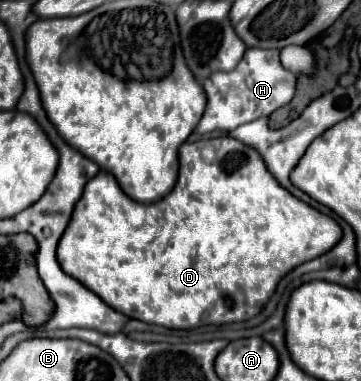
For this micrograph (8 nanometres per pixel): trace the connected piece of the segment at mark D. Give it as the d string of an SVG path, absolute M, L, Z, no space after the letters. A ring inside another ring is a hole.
M223 136L223 138L213 138L213 140L197 140L197 142L185 142L179 148L179 160L181 160L181 168L179 168L179 180L175 184L175 188L161 200L153 202L153 204L139 204L135 200L131 200L129 196L125 196L117 184L117 180L113 178L113 174L109 172L99 172L95 178L89 180L89 184L83 190L81 200L75 204L73 216L59 240L57 246L57 260L61 264L61 270L67 272L69 276L77 278L87 290L91 290L93 294L97 294L105 304L109 304L111 308L123 312L125 316L133 318L133 320L141 320L147 324L159 324L165 328L197 328L197 326L205 326L205 324L229 324L229 322L243 322L253 318L255 314L261 312L263 304L267 302L267 298L273 294L277 282L295 266L313 260L321 254L325 254L333 244L337 244L337 240L341 238L341 228L335 220L331 220L329 216L321 214L319 210L311 208L309 204L297 200L293 194L289 194L265 168L261 156L245 146L243 142Z

